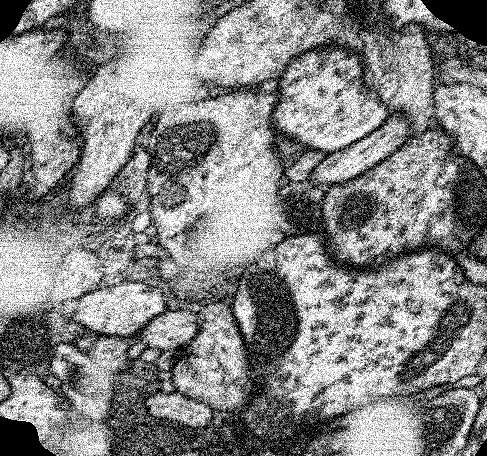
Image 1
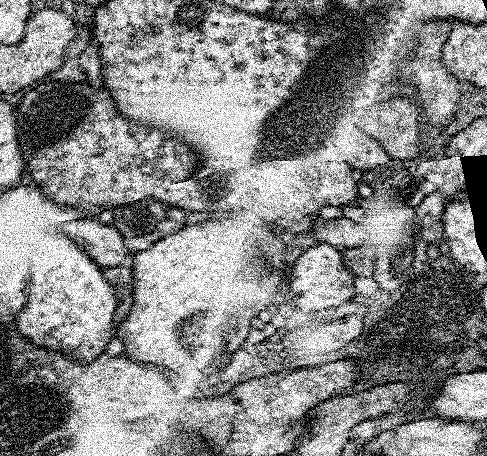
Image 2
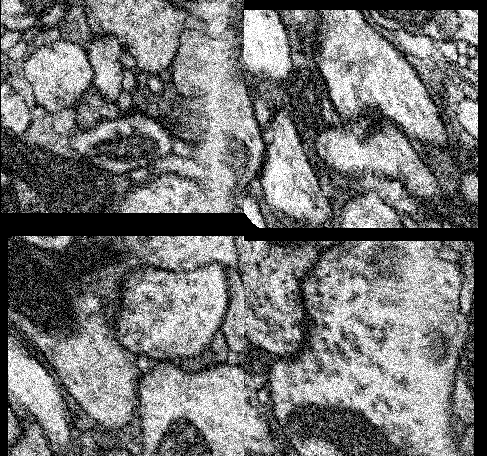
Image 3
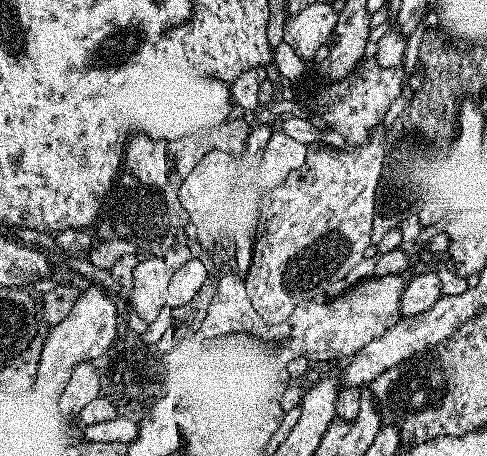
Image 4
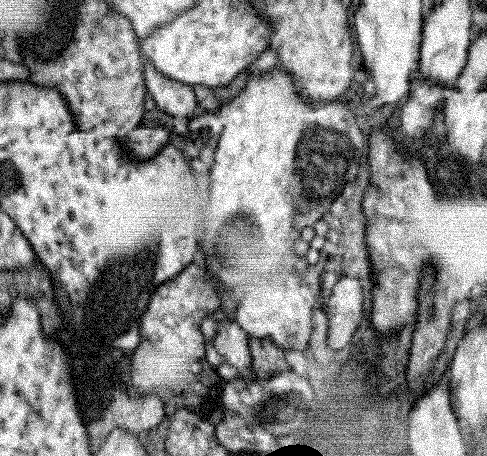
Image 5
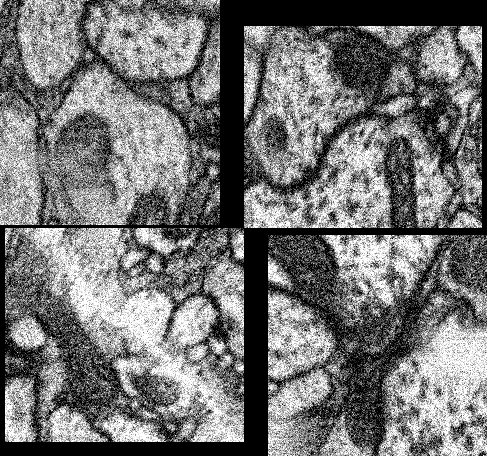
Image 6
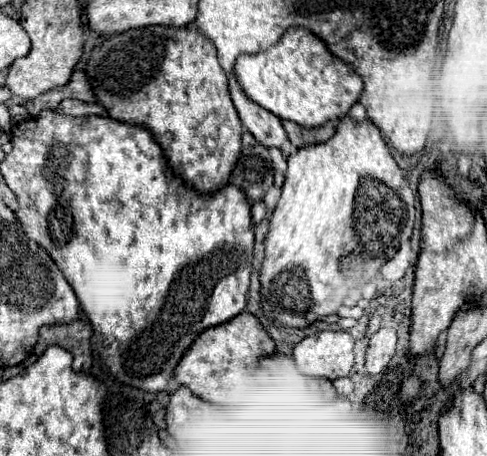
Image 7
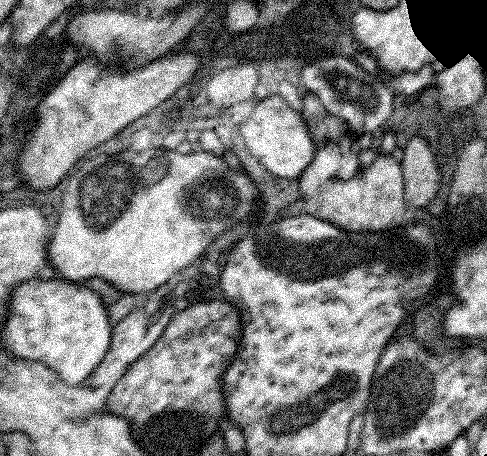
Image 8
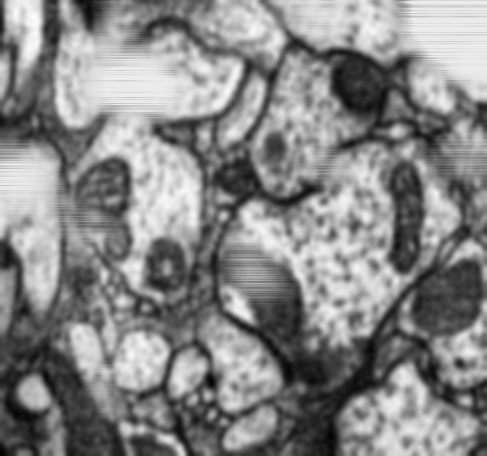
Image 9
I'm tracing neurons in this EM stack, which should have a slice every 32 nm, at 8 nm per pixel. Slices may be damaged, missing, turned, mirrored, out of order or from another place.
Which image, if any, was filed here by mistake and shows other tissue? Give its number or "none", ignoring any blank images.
4

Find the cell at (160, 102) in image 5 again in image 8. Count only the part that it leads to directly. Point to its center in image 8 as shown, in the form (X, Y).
(128, 337)

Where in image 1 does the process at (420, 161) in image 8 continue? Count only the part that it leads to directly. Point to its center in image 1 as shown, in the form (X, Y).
(182, 409)

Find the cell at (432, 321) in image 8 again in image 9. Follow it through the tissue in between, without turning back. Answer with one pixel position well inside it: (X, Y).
(392, 349)

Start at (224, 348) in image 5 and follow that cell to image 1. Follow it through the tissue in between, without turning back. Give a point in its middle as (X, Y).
(170, 331)

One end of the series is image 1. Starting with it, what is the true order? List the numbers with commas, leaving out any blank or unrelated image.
1, 6, 9, 8, 3, 7, 2, 5

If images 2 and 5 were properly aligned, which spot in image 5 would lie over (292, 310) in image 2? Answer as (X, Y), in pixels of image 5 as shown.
(299, 274)

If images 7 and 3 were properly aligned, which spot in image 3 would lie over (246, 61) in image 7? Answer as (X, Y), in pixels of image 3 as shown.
(214, 270)

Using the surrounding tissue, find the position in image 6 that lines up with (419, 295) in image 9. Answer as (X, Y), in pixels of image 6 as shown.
(454, 253)

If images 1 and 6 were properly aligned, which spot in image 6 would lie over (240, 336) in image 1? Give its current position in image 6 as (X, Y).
(281, 289)

